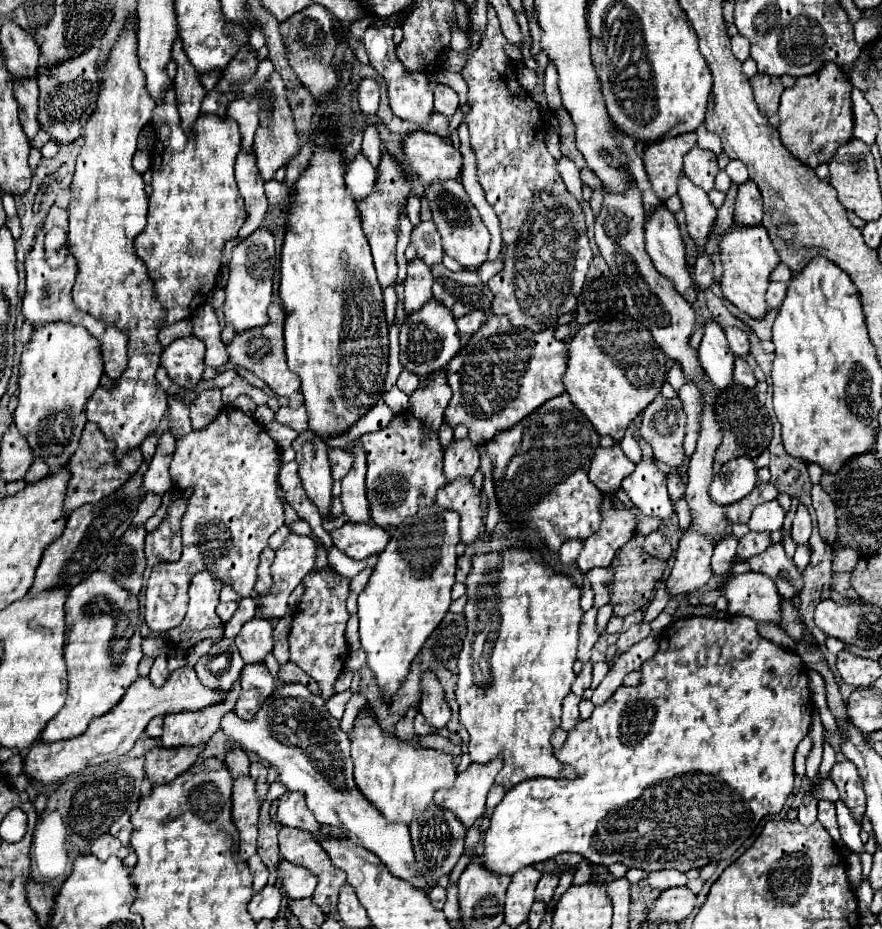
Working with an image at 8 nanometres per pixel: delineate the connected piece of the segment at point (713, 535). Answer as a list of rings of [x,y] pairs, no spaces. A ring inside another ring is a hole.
[[[703,377],[699,381],[699,387],[705,391],[705,413],[701,417],[701,433],[699,433],[699,441],[697,441],[697,449],[691,455],[691,463],[689,463],[689,479],[687,479],[687,491],[685,491],[685,499],[689,503],[691,509],[691,525],[683,531],[679,545],[675,549],[675,561],[671,567],[671,573],[667,577],[667,587],[671,591],[671,595],[679,595],[679,593],[691,593],[695,589],[701,589],[709,577],[713,575],[711,569],[711,553],[713,553],[713,545],[717,541],[717,537],[731,533],[731,523],[725,517],[725,507],[717,505],[711,497],[709,497],[709,483],[713,479],[713,453],[717,449],[717,443],[721,441],[721,431],[719,425],[715,421],[713,415],[713,401],[715,401],[715,389],[713,385],[707,381],[707,377]]]

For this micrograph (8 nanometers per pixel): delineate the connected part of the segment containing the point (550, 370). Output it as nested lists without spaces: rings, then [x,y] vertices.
[[[491,315],[489,321],[471,335],[461,353],[453,357],[447,367],[447,385],[453,391],[453,397],[445,409],[445,425],[455,429],[457,425],[465,425],[469,429],[469,439],[473,445],[481,445],[491,441],[497,433],[511,429],[527,413],[533,413],[545,401],[561,395],[565,391],[563,375],[565,375],[565,345],[553,337],[553,331],[545,333],[529,333],[529,329],[517,329],[509,323],[507,317]]]

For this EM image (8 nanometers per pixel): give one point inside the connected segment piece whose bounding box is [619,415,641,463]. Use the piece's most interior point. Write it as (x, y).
(630, 444)

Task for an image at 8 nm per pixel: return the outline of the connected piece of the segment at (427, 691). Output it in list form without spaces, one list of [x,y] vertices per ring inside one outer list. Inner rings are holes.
[[[433,673],[423,675],[423,697],[419,703],[419,711],[423,713],[427,725],[435,729],[447,727],[451,719],[451,709],[443,699],[441,683],[437,681],[437,677],[433,677]]]

